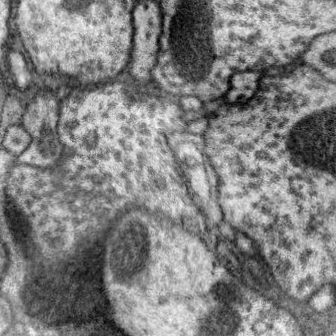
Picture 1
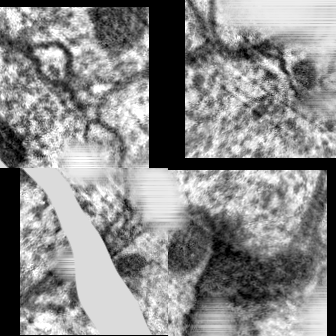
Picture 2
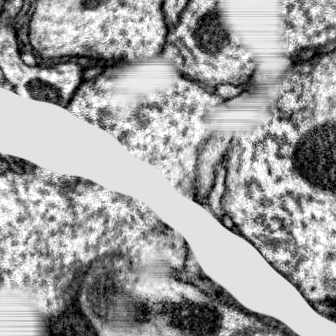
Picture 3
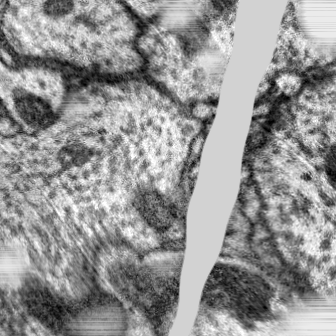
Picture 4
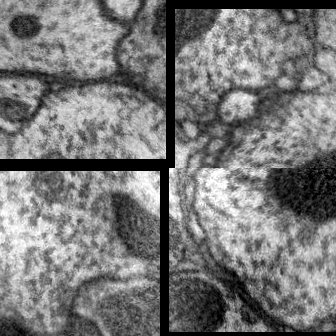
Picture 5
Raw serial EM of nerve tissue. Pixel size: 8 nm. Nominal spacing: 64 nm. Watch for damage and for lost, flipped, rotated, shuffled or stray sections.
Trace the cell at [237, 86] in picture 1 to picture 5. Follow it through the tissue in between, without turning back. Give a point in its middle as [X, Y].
[241, 106]

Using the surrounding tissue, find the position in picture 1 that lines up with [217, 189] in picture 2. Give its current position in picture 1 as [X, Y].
[112, 198]

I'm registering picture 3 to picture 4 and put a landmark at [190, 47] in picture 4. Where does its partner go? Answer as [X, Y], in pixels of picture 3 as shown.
[207, 36]

